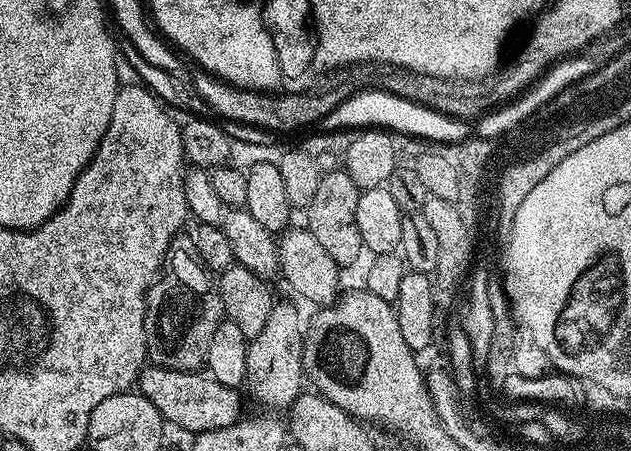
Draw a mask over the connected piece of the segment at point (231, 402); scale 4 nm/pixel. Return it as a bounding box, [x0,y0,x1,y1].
[137,364,244,435]

